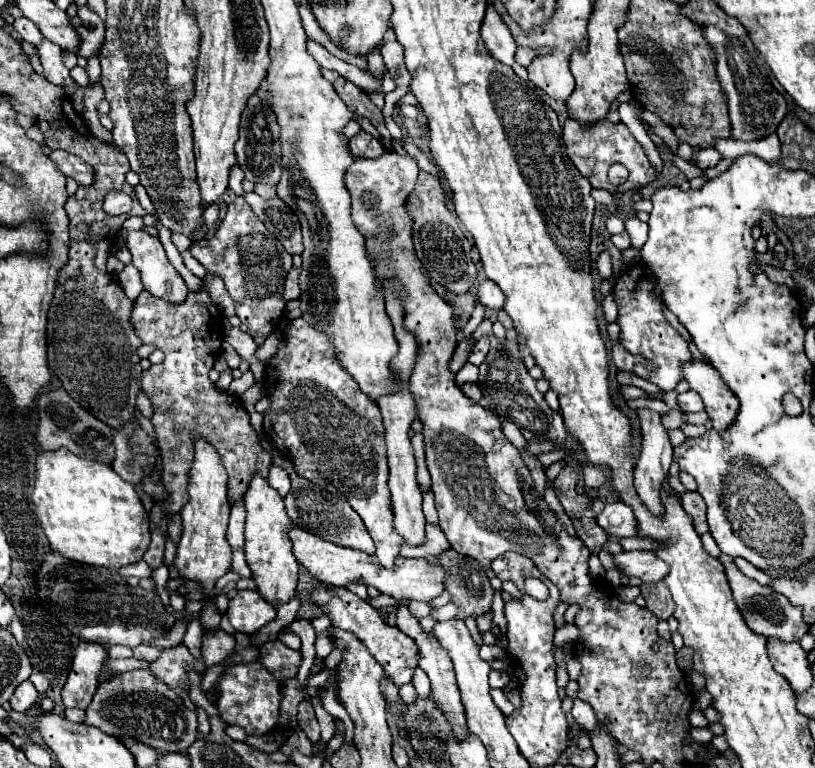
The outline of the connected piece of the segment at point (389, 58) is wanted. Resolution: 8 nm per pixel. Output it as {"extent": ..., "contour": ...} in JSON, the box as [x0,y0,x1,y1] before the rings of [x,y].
{"extent":[382,38,410,88],"contour":[[[390,38],[384,46],[382,46],[382,56],[384,56],[384,64],[388,68],[388,72],[392,74],[394,82],[398,88],[408,88],[410,86],[410,74],[404,66],[404,52],[402,46]]]}

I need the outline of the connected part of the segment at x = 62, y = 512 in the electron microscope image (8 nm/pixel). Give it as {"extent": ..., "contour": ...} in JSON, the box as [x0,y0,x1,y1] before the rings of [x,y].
{"extent":[32,450,150,570],"contour":[[[64,450],[44,452],[36,462],[36,486],[32,500],[52,550],[68,560],[120,570],[122,566],[140,562],[150,544],[148,514],[142,506],[140,496],[136,494],[134,486],[130,482],[124,482],[108,464],[90,464],[90,460],[78,460],[78,456]]]}

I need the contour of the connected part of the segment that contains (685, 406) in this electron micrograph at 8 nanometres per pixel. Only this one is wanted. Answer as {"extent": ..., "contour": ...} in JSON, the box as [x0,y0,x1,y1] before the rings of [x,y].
{"extent":[678,392,704,412],"contour":[[[684,392],[684,394],[678,394],[678,406],[684,410],[684,412],[700,412],[704,410],[704,404],[702,404],[702,398],[698,396],[698,392]]]}

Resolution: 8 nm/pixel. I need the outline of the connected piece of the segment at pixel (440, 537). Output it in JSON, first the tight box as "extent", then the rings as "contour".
{"extent":[400,525,451,558],"contour":[[[425,525],[425,544],[421,547],[411,547],[406,544],[400,548],[400,556],[405,558],[438,557],[451,546],[439,525]]]}

